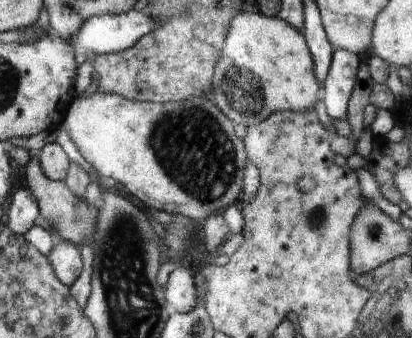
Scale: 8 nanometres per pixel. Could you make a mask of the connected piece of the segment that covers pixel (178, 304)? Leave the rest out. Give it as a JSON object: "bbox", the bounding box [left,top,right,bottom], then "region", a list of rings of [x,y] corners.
{"bbox":[165,265,197,313],"region":[[[178,265],[166,283],[165,300],[171,310],[188,313],[197,304],[197,297],[194,276],[186,267]]]}

